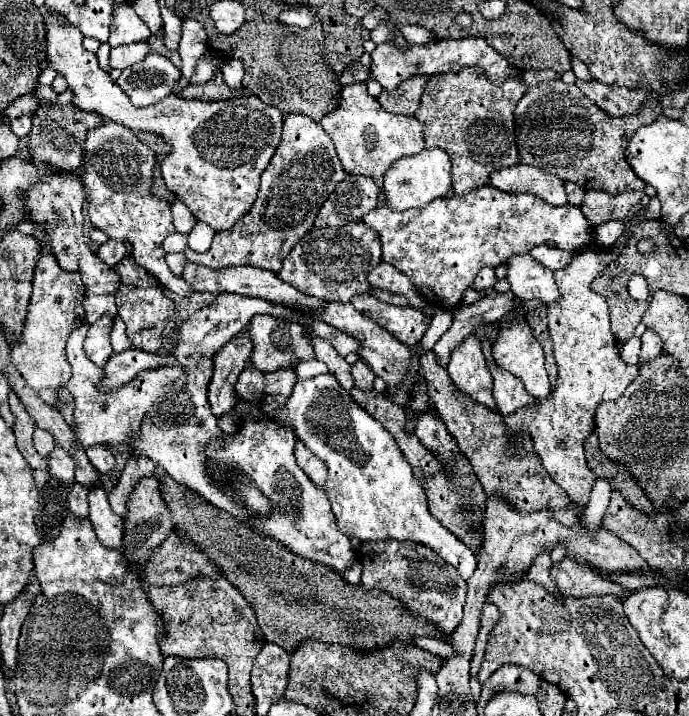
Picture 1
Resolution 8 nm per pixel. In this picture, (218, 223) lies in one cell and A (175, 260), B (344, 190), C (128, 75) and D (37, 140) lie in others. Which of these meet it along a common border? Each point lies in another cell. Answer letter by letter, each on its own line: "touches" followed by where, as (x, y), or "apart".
A: apart
B: apart
C: touches (137, 105)
D: touches (87, 111)

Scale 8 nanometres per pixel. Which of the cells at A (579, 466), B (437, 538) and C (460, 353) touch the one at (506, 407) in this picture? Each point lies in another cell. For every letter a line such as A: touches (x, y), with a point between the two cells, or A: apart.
A: touches (520, 409)
B: apart
C: touches (492, 387)

